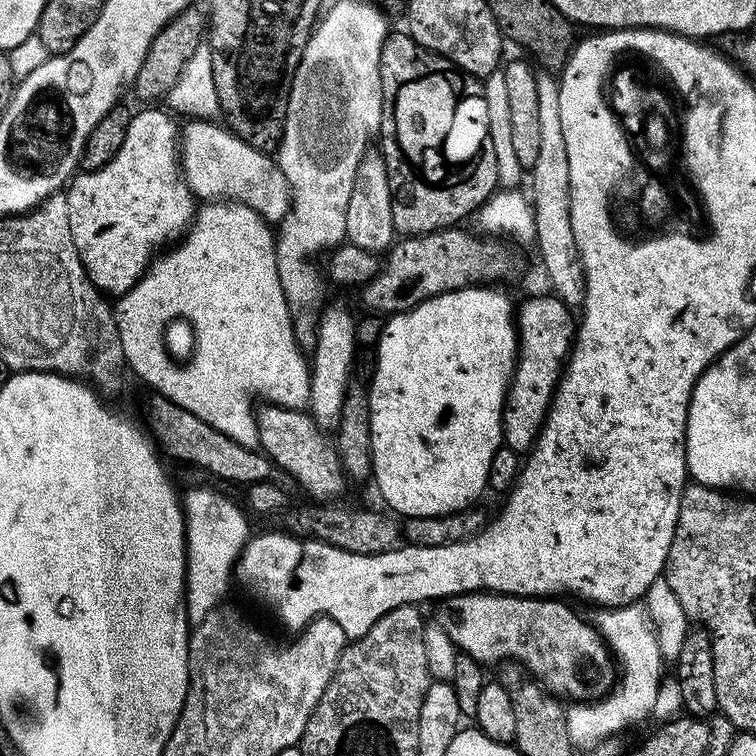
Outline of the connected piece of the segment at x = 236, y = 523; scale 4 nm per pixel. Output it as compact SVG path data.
M192 488L183 493L184 533L188 551L188 569L184 579L184 601L189 625L201 624L206 614L221 607L228 582L234 578L234 569L240 553L250 539L245 509L235 504L228 496L212 488Z

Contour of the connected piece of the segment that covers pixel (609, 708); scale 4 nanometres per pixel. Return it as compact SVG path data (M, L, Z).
M639 603L624 608L606 608L595 613L594 627L604 638L617 665L618 679L608 695L601 700L576 702L566 711L566 730L574 746L595 745L605 738L616 738L639 720L649 719L662 681L662 657L652 619Z

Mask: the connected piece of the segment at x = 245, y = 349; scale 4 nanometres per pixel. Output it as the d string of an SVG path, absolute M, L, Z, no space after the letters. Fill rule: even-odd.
M226 200L201 203L195 209L194 223L184 233L179 243L169 247L159 258L153 259L148 266L148 271L141 276L140 281L129 292L125 292L123 296L119 297L114 304L118 334L122 338L124 363L130 369L131 375L133 372L138 379L145 380L149 384L147 386L149 389L160 392L166 398L170 398L170 402L190 410L192 414L197 414L198 418L208 422L216 430L221 430L222 434L226 434L227 437L247 448L256 448L259 445L254 397L262 398L261 400L267 403L278 404L286 409L302 410L310 403L310 366L305 353L296 342L296 335L293 333L292 314L286 302L285 292L282 290L281 278L278 275L275 235L273 231L270 232L269 228L271 227L264 217L259 216L253 208L245 204L237 204ZM171 320L189 320L192 323L194 350L188 364L175 364L172 361L171 354L168 353L167 346L164 345L164 327Z

